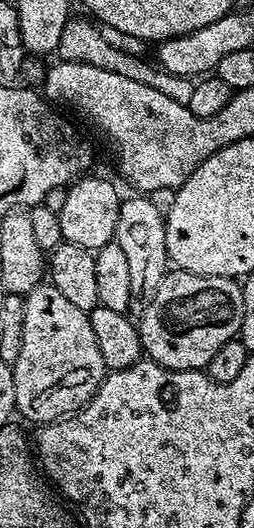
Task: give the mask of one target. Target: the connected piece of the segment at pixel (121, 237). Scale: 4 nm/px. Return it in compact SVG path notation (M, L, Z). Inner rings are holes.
M130 194L126 196L120 206L120 218L116 222L114 239L124 250L128 262L130 290L129 311L141 313L152 302L160 282L166 277L168 261L166 258L166 217L152 206L149 195Z

